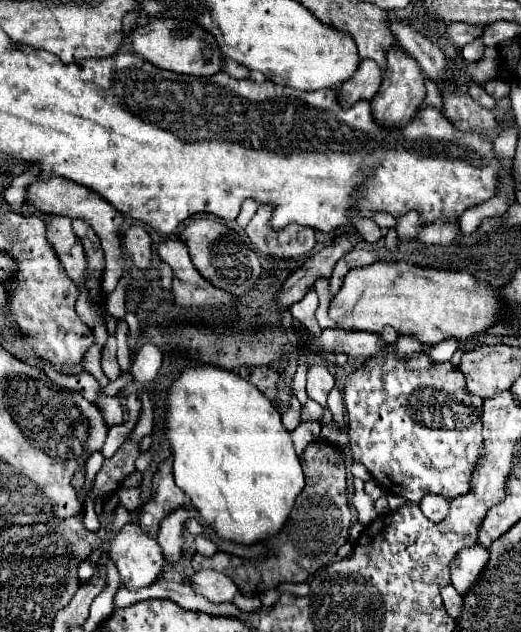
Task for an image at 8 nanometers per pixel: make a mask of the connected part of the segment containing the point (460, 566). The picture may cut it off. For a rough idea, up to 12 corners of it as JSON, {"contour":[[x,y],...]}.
{"contour":[[463,548],[451,564],[451,584],[465,596],[489,562],[489,550]]}

